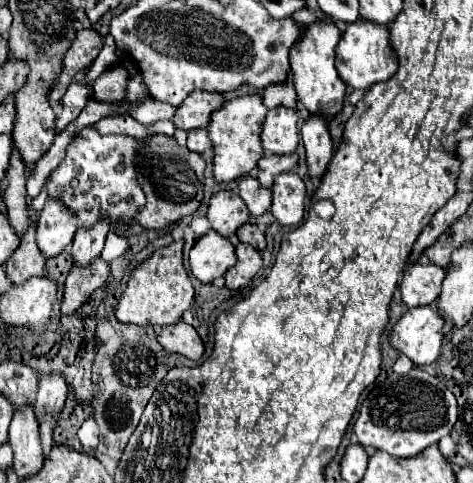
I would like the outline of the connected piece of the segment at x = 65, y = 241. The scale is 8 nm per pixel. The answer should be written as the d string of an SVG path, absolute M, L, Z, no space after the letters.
M48 198L36 222L36 242L46 258L64 252L78 228L78 218L58 198Z

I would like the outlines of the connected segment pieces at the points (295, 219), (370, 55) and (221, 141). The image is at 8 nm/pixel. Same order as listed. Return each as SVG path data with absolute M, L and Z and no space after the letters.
M282 172L272 184L272 214L284 226L302 222L306 188L296 172Z
M358 20L348 24L336 46L336 70L340 78L354 90L368 90L376 82L384 82L398 70L398 56L390 46L388 24Z
M238 96L234 100L226 102L220 110L216 110L212 114L212 120L206 130L212 140L212 148L214 148L216 182L232 182L232 180L248 174L252 168L256 168L258 160L264 156L264 150L260 144L260 130L262 130L266 112L268 112L268 108L264 106L262 98Z

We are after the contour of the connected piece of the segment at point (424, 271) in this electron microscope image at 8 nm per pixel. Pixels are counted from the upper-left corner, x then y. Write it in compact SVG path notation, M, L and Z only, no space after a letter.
M418 262L418 264L408 266L404 270L404 278L400 284L402 302L408 308L434 304L440 296L444 276L446 276L446 270L432 262L428 262L428 264Z

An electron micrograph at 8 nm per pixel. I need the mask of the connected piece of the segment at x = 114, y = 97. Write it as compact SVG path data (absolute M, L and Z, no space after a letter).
M120 62L114 64L112 68L108 68L106 72L102 72L92 82L95 100L104 103L122 100L122 94L126 88L126 78L128 78L128 70Z

